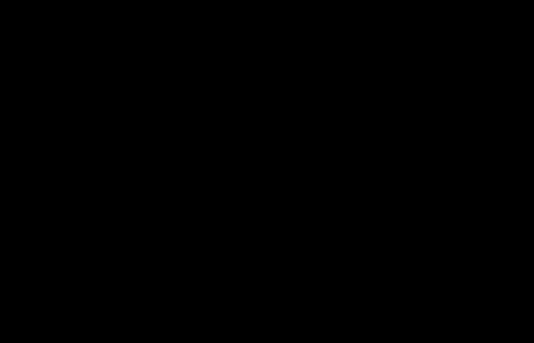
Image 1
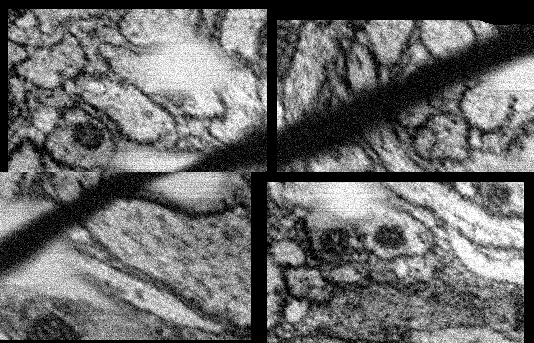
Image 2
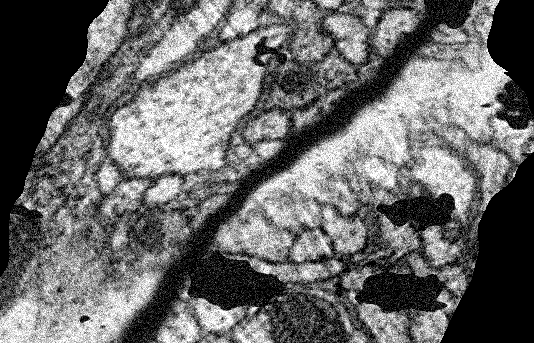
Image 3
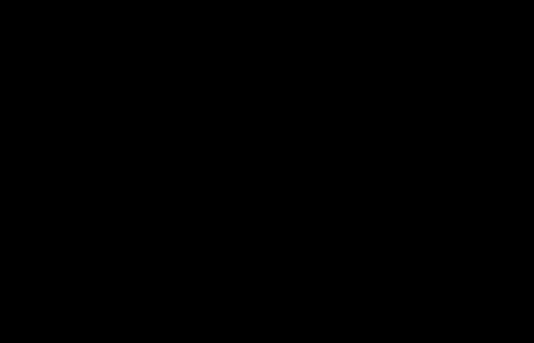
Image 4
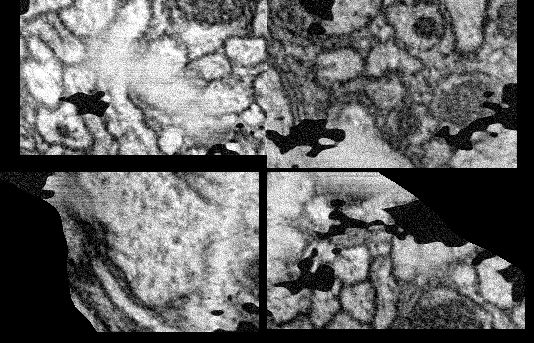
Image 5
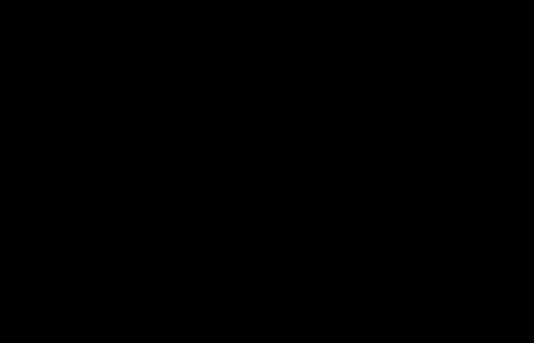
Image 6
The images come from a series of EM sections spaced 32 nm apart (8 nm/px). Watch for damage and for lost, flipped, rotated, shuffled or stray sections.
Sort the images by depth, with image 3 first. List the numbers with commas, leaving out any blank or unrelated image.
3, 2, 5

